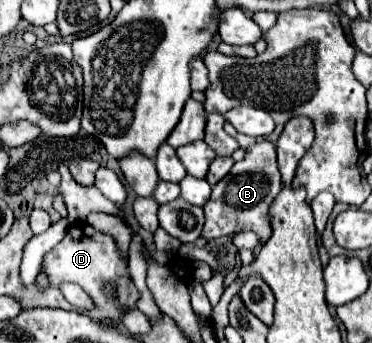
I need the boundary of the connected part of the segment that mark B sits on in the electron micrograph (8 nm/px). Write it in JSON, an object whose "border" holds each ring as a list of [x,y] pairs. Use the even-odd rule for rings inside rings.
{"border":[[[259,140],[251,144],[247,148],[245,158],[241,162],[235,162],[231,172],[219,184],[213,186],[213,194],[209,202],[203,206],[205,226],[201,236],[207,240],[215,240],[223,236],[233,236],[235,232],[241,232],[241,230],[251,230],[261,238],[259,244],[265,244],[271,236],[267,210],[269,210],[269,204],[279,194],[279,190],[281,190],[281,174],[277,168],[275,142]]]}

